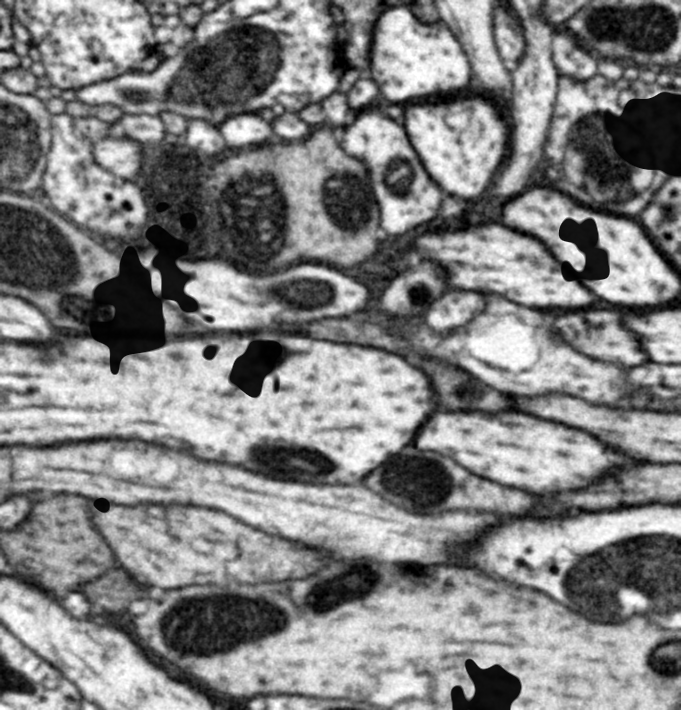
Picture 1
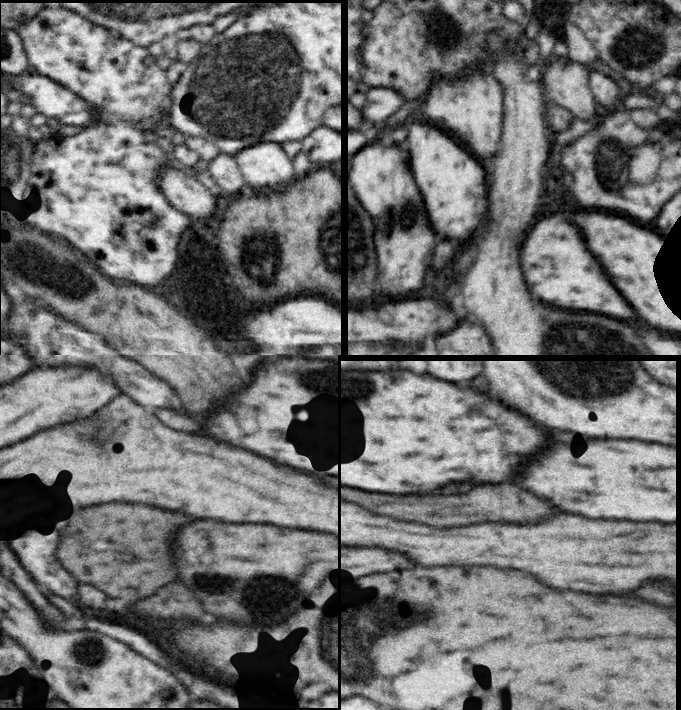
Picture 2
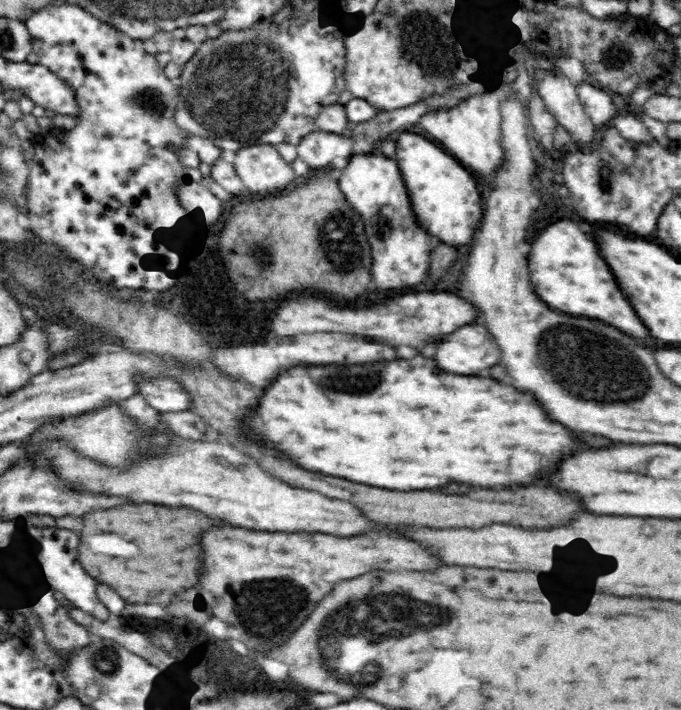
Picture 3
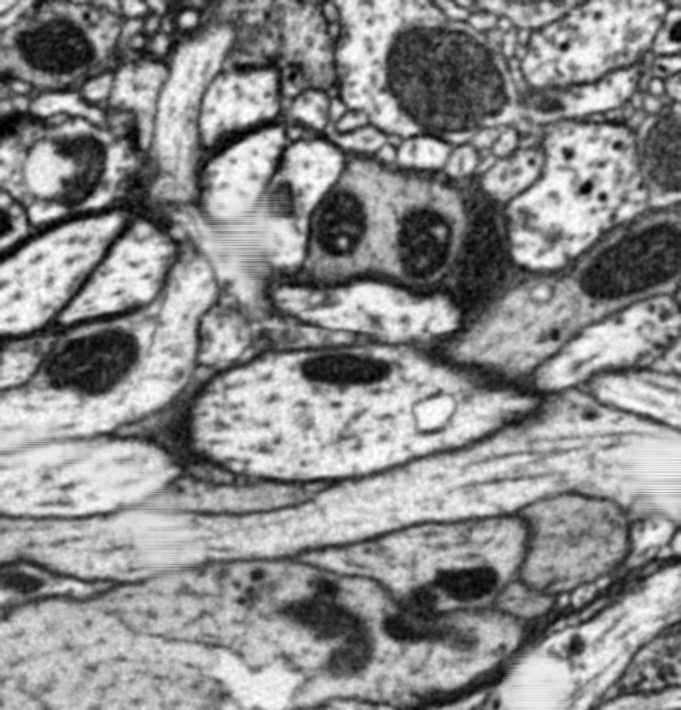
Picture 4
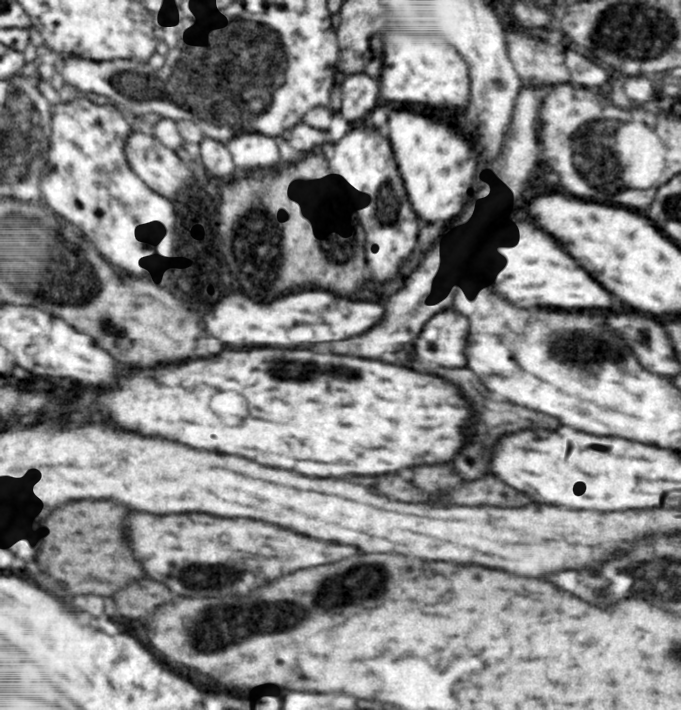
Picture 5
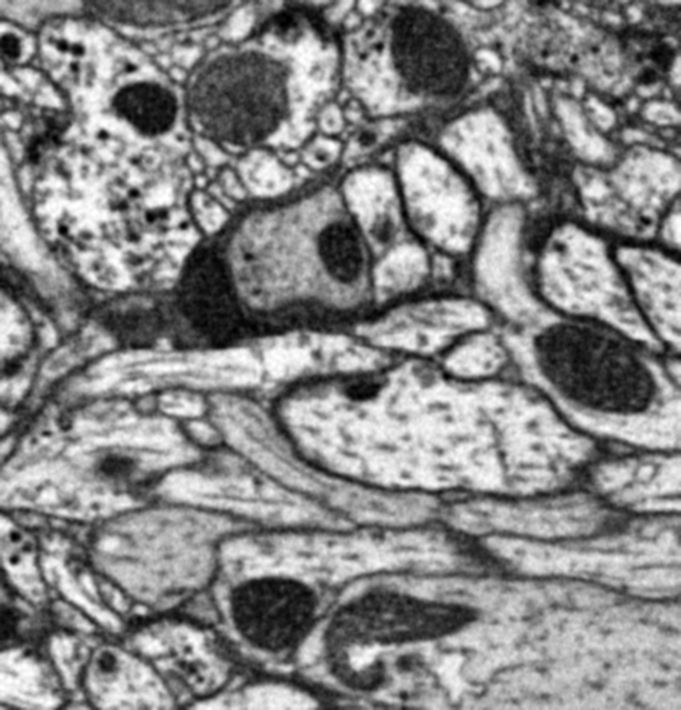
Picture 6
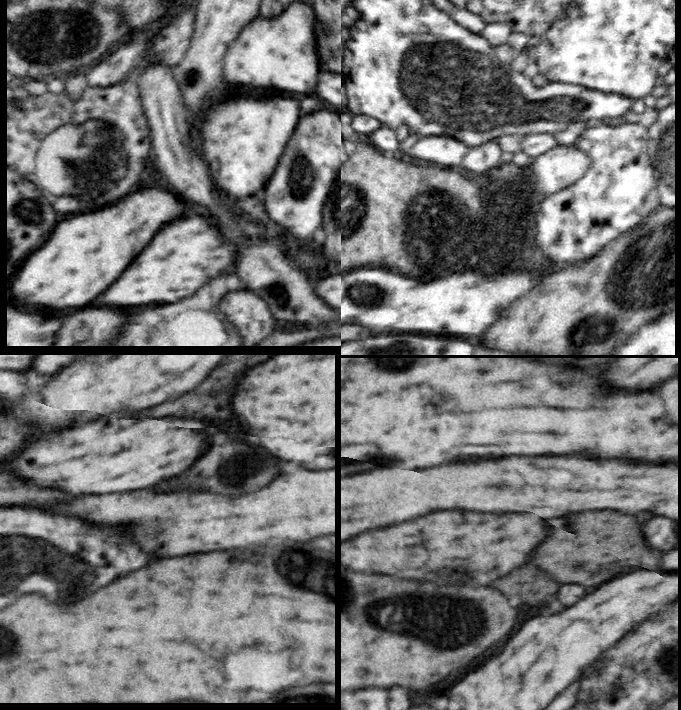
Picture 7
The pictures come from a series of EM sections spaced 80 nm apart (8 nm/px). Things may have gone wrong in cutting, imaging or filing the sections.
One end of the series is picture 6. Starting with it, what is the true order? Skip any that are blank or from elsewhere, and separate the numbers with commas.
6, 3, 2, 4, 5, 7, 1

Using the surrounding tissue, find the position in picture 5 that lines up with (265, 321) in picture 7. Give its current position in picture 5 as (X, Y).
(422, 339)

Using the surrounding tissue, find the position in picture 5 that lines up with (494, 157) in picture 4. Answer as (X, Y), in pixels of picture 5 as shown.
(190, 159)

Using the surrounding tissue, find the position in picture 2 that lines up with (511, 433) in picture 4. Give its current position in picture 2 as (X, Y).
(169, 438)

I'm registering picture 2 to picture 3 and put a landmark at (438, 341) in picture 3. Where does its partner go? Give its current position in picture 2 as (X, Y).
(441, 349)

